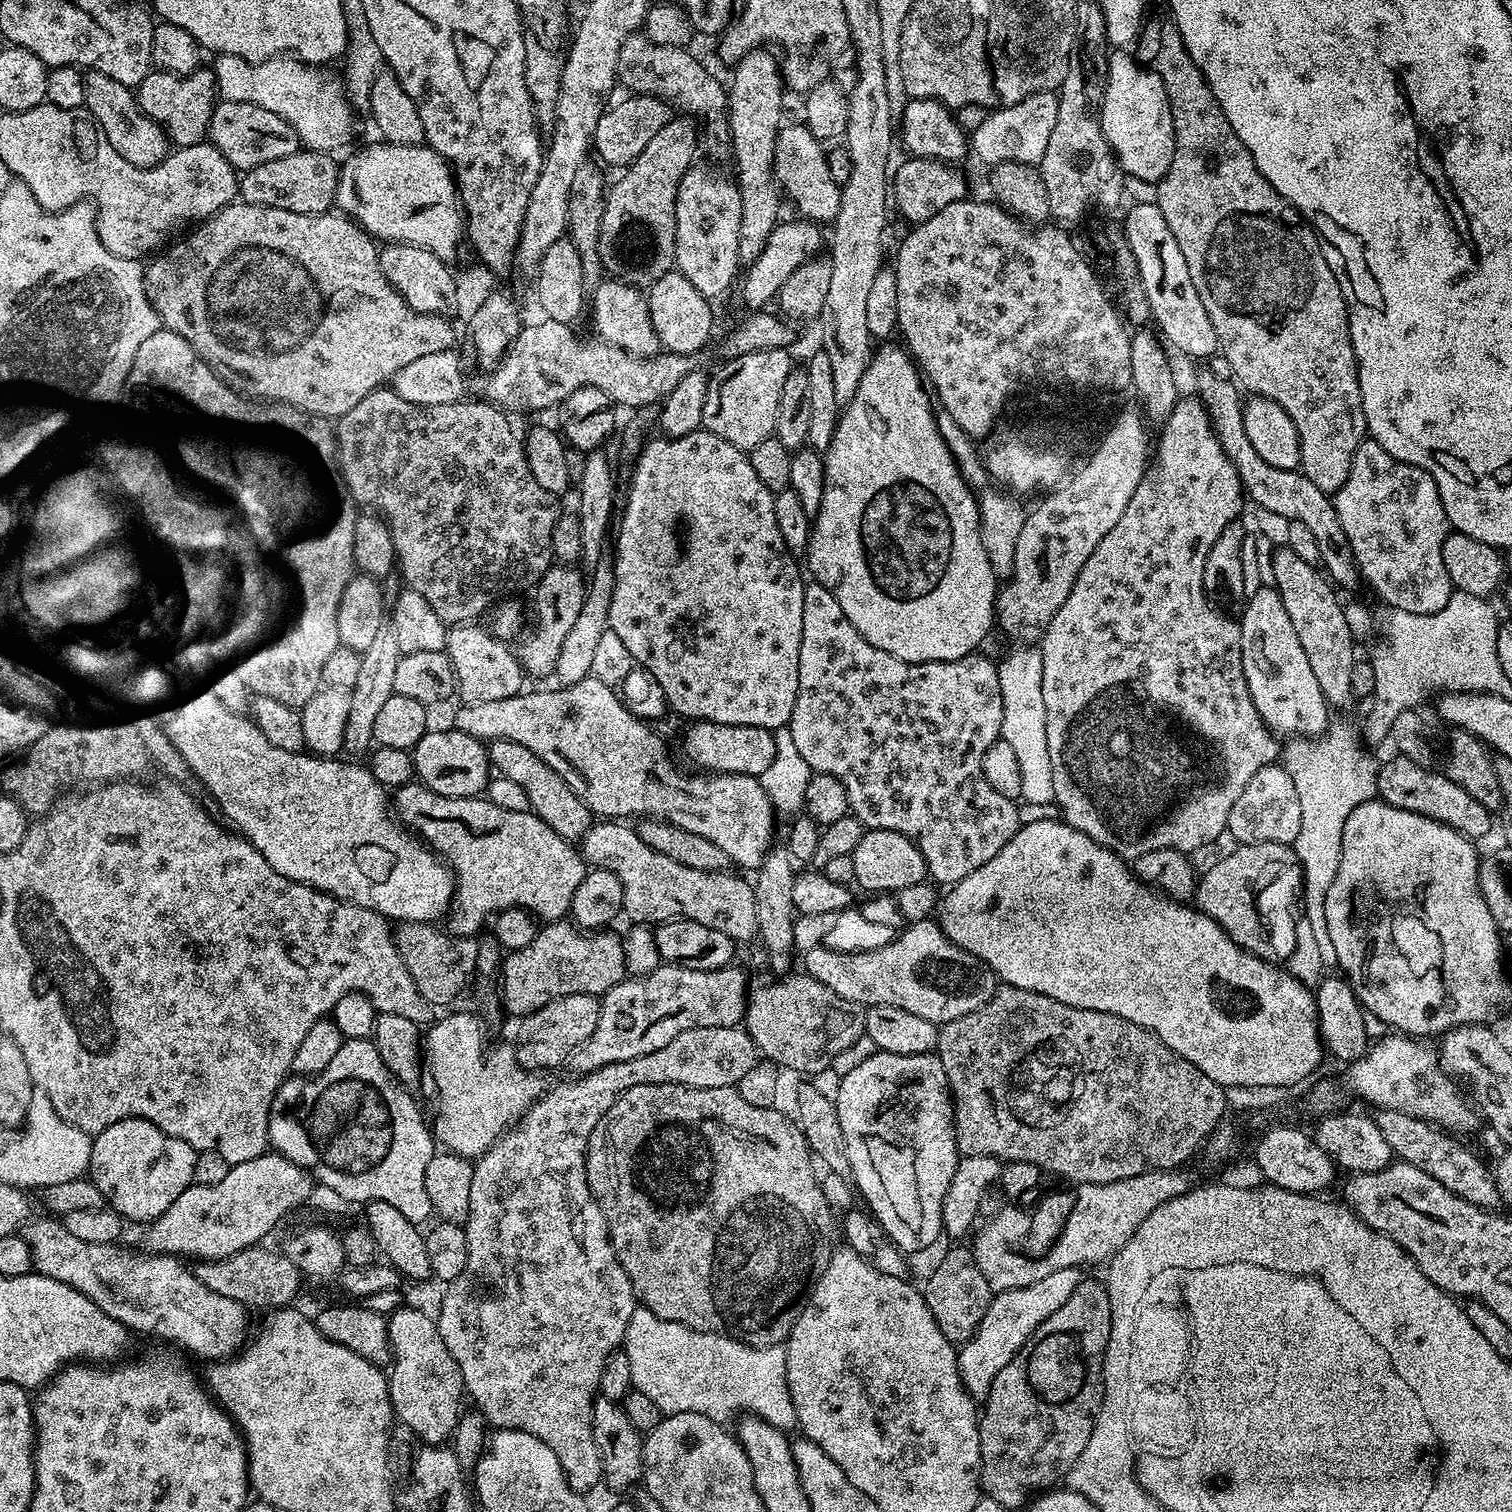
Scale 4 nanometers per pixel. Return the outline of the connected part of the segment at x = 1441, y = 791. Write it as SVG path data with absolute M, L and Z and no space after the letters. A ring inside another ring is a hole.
M1392 754L1388 761L1381 763L1376 770L1376 796L1390 806L1398 806L1398 810L1410 810L1414 814L1422 814L1426 818L1434 818L1446 826L1460 832L1473 842L1480 839L1494 828L1494 816L1480 802L1470 798L1458 782L1454 782L1443 771L1423 768L1418 762L1410 762L1410 758Z

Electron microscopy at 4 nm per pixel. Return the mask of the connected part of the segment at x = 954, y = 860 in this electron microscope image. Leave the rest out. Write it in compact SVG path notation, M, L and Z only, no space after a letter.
M815 582L804 585L802 646L798 662L798 698L794 702L792 716L786 725L790 730L790 738L794 738L794 746L798 749L798 754L806 758L806 766L810 766L813 773L830 774L838 778L842 786L846 786L849 813L857 816L864 823L865 829L894 830L914 840L928 867L928 876L937 885L957 884L962 882L962 878L966 878L966 874L974 874L978 866L986 866L986 862L990 862L990 858L994 858L994 854L998 854L998 850L1002 850L1002 846L1006 846L1006 842L1010 842L1010 838L1014 838L1016 831L1022 827L1020 812L1016 809L1017 801L998 794L998 790L994 790L994 786L990 786L990 782L984 777L984 755L990 750L990 746L994 746L996 740L1001 739L1003 700L999 667L980 655L973 654L957 660L925 664L902 662L894 658L894 654L886 654L886 650L878 650L878 646L870 646L870 642L866 642L866 638L862 638L862 634L858 634L858 630L854 630L851 622L844 617L830 590Z

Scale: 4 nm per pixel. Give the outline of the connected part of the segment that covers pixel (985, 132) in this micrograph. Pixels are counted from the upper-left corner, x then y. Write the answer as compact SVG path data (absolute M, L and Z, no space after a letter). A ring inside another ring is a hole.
M1039 92L1022 102L1012 104L1008 108L992 110L987 113L988 116L976 128L976 133L971 133L970 148L980 160L985 160L988 166L1003 164L1004 161L1018 162L1019 164L1039 165L1042 154L1046 154L1046 146L1050 142L1050 134L1054 131L1054 126L1058 122L1058 102L1059 95L1056 92Z

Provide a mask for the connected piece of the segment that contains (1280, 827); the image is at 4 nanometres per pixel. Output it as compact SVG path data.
M1269 764L1258 770L1238 796L1238 802L1230 810L1226 830L1233 834L1239 845L1258 842L1278 842L1293 845L1301 832L1302 810L1298 792L1289 772L1280 764Z

